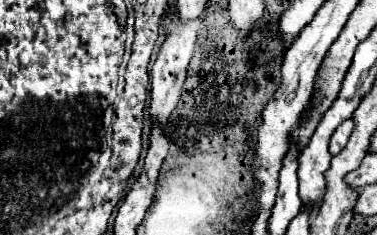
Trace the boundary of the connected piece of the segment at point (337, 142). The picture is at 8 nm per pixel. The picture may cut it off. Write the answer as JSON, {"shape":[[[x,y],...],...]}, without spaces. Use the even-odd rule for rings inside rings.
{"shape":[[[345,120],[345,122],[333,132],[331,144],[329,144],[329,152],[331,152],[333,156],[339,154],[339,152],[345,148],[345,144],[347,144],[351,132],[353,132],[353,120]]]}

